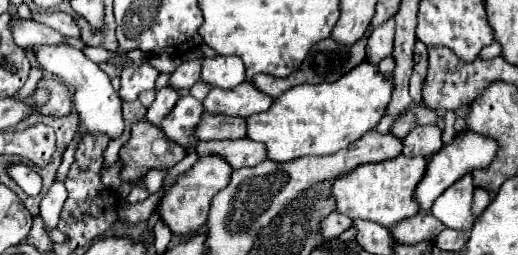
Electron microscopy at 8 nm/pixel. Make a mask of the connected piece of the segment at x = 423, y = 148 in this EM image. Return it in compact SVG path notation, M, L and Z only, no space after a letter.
M414 126L402 140L404 156L430 156L442 148L442 130L438 126Z

